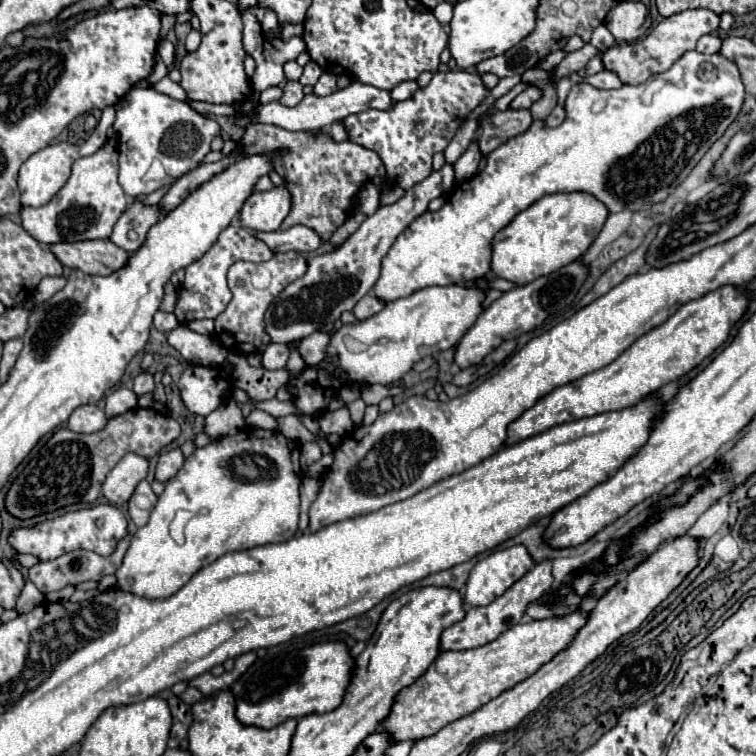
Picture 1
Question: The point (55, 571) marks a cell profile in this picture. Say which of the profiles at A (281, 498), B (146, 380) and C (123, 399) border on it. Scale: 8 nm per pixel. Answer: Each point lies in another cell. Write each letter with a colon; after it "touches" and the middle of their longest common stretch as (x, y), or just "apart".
A: touches (124, 555)
B: apart
C: apart

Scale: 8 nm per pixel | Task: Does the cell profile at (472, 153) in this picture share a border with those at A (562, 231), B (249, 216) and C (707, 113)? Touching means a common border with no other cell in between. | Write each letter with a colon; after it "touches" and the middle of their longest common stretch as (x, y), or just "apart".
A: apart
B: apart
C: touches (467, 179)

